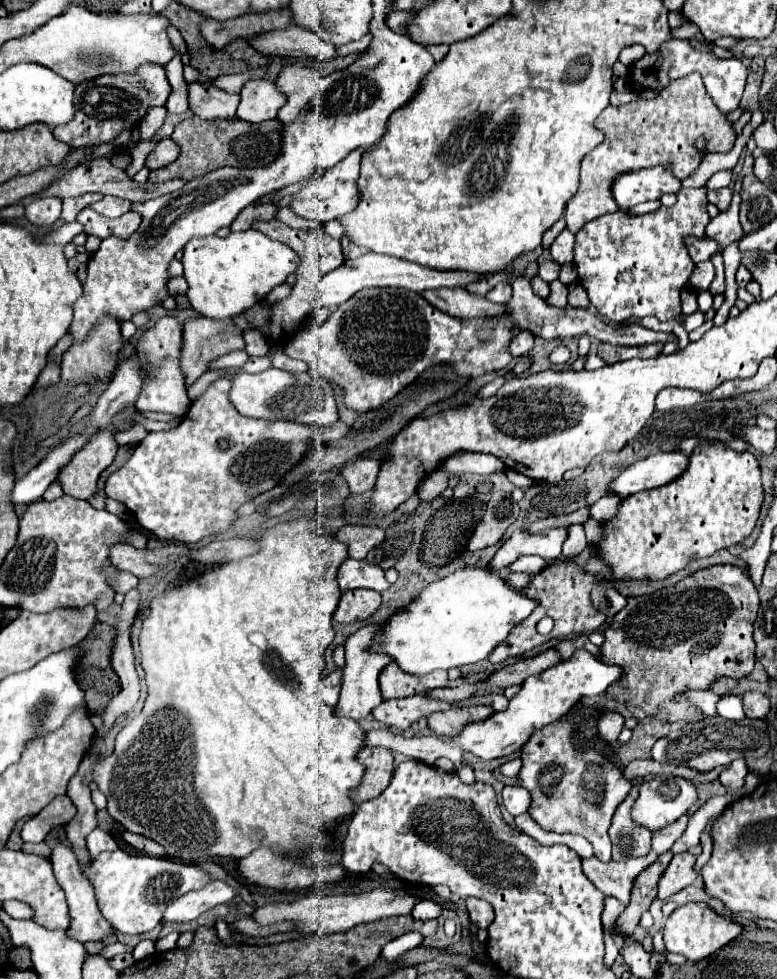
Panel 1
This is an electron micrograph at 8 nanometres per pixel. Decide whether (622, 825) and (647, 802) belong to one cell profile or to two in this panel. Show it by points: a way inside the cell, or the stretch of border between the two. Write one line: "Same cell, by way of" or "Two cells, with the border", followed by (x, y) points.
Two cells, with the border (639, 785), (639, 797), (634, 803), (630, 817), (634, 820), (634, 823), (648, 828), (652, 833)

